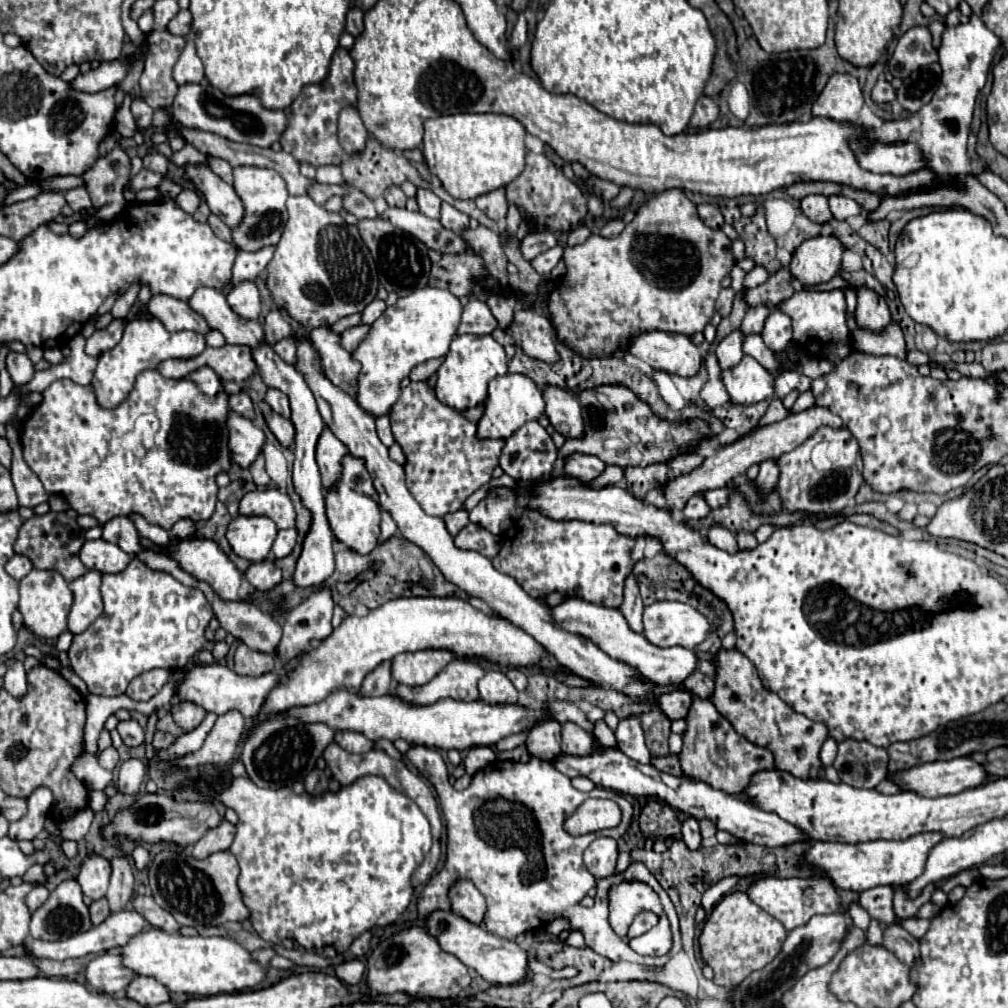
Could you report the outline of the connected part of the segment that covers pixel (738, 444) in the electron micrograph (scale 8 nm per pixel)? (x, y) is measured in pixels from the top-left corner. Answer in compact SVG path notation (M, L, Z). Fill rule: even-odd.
M811 407L807 411L801 413L791 413L789 417L785 417L783 421L765 425L765 427L757 427L755 431L751 431L749 435L737 439L731 445L719 447L715 451L715 455L707 457L703 461L703 465L699 465L699 469L683 475L683 477L675 477L673 481L669 481L663 489L665 495L665 509L675 511L675 509L683 509L685 503L695 495L695 493L703 493L703 491L711 491L711 489L719 489L723 485L727 485L731 479L735 479L737 475L747 473L747 469L753 463L763 463L771 457L779 457L791 449L795 449L797 445L801 445L807 437L811 437L815 433L817 427L821 425L831 425L831 427L841 427L841 419L837 415L833 415L827 407Z

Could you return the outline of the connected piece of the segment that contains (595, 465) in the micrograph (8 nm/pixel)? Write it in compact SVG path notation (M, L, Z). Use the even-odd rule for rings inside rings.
M575 453L565 461L565 475L579 477L581 481L587 481L587 483L597 479L603 471L605 471L605 463L593 455Z

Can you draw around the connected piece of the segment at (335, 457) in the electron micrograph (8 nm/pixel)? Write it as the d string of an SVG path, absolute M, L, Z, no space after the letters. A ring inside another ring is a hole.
M325 427L319 437L317 451L315 451L321 483L325 489L331 489L337 483L339 471L341 471L341 459L345 453L347 453L347 447L331 433L331 429Z

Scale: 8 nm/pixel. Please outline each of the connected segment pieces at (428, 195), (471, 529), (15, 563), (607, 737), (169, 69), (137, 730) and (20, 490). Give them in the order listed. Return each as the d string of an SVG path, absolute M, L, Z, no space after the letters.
M417 189L417 203L419 203L419 211L421 211L425 217L439 219L441 199L439 199L431 189Z
M469 523L455 537L455 547L459 547L459 549L471 549L471 551L477 551L477 553L485 555L487 559L493 559L497 555L497 551L499 551L499 541L497 541L497 537L493 533L489 533L481 525Z
M13 555L13 557L7 561L5 569L7 569L7 573L9 573L15 581L21 581L21 579L33 569L33 565L31 565L31 561L29 561L25 555Z
M605 721L595 723L595 737L597 737L597 743L603 747L617 747L615 733L605 725Z
M153 29L147 35L147 55L145 69L141 75L141 97L153 107L169 107L177 93L177 83L173 79L173 67L185 47L185 39L171 35L167 29Z
M135 719L119 721L117 723L117 731L119 731L123 743L129 745L129 747L137 747L137 745L141 745L145 741L145 731L143 731L143 727Z
M9 421L6 424L6 435L13 447L13 463L11 463L11 479L19 497L19 505L21 507L35 507L39 503L45 503L49 499L47 491L43 489L39 477L35 477L35 473L27 467L25 459L23 459L23 451L21 451L21 443L17 437L16 425Z

